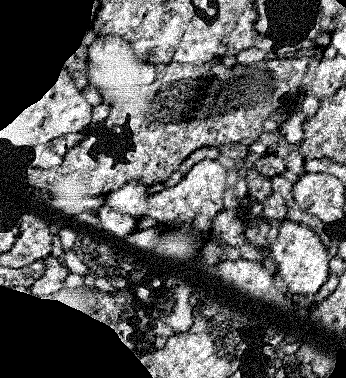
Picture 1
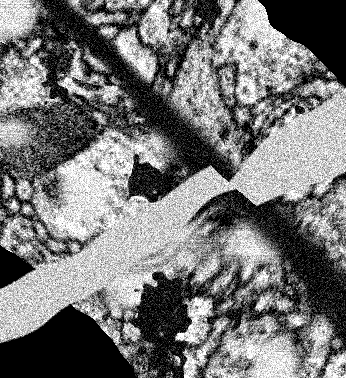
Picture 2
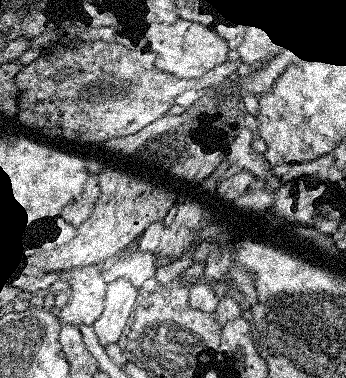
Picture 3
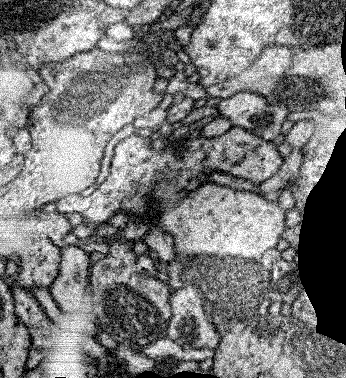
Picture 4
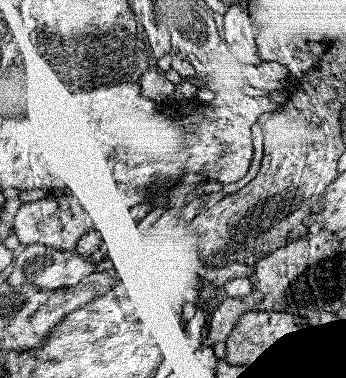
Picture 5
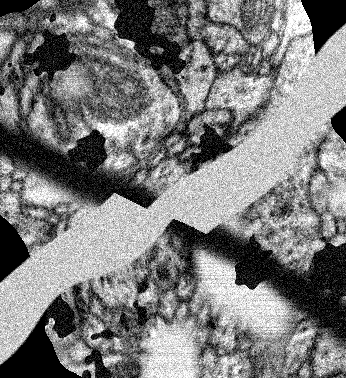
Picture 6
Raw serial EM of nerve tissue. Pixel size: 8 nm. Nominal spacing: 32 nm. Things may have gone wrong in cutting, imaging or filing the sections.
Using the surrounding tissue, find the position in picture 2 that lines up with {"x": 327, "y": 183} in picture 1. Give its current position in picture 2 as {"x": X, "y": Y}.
{"x": 198, "y": 335}

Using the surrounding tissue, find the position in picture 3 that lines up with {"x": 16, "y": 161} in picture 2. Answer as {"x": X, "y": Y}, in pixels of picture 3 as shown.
{"x": 342, "y": 326}

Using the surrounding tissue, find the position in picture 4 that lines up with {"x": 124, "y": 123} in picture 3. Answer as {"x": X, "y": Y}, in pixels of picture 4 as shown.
{"x": 48, "y": 46}

